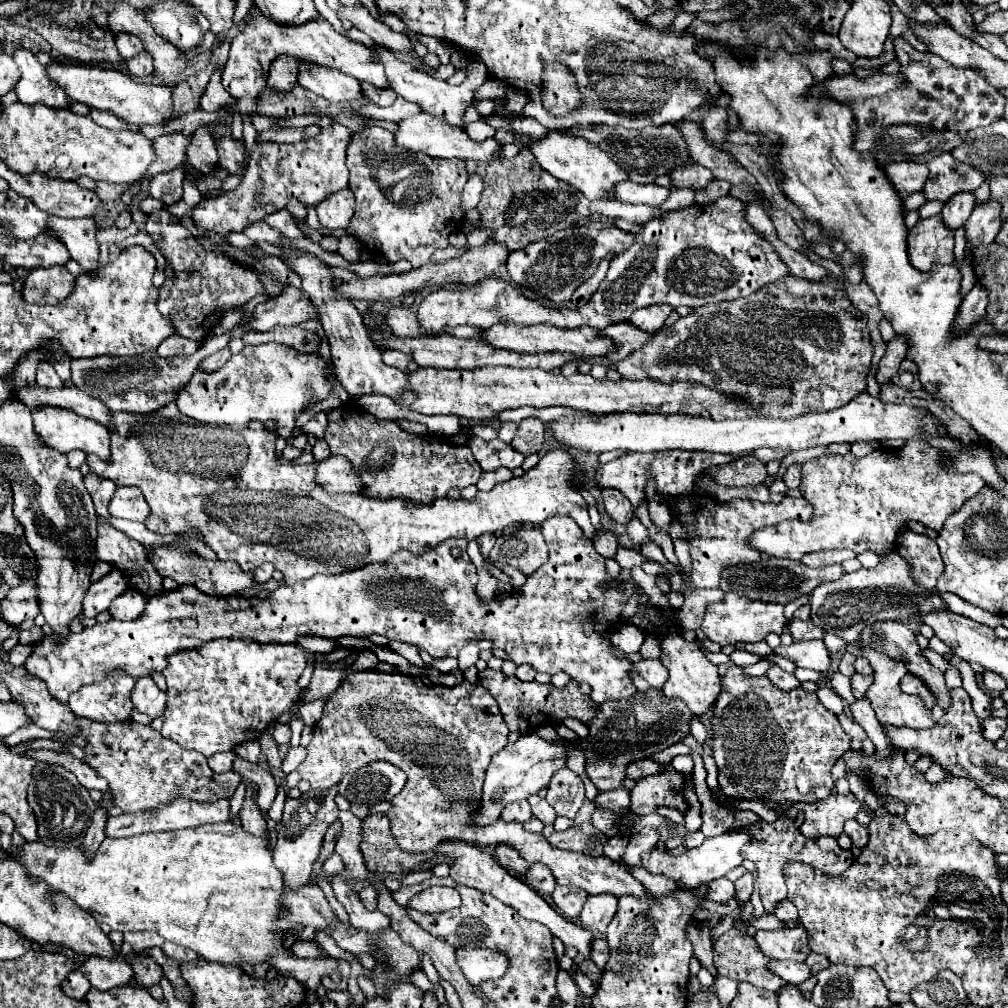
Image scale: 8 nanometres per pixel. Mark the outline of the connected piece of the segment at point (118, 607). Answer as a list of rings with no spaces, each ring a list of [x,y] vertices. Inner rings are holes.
[[[124,592],[124,596],[118,596],[112,600],[108,612],[118,620],[136,620],[146,606],[146,598],[140,592]]]

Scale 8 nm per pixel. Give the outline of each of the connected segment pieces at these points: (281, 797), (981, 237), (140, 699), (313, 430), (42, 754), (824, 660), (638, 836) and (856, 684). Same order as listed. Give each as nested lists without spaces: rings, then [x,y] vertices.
[[[278,788],[278,794],[272,803],[272,806],[270,807],[267,814],[269,815],[270,819],[272,819],[275,822],[279,822],[282,820],[283,810],[284,810],[284,804],[287,799],[287,796],[283,790],[283,788]]]
[[[992,200],[984,202],[984,204],[976,204],[970,218],[966,220],[964,228],[966,228],[966,238],[972,242],[974,248],[980,246],[988,246],[994,242],[996,234],[1002,228],[1002,220],[1000,220],[1000,204],[994,204]]]
[[[150,676],[136,680],[130,698],[132,698],[134,706],[150,718],[160,716],[166,706],[166,694],[154,684],[154,680]]]
[[[319,412],[317,416],[311,418],[308,424],[302,427],[302,431],[314,435],[316,439],[324,438],[327,423],[328,418],[326,413]]]
[[[29,749],[24,755],[28,756],[28,758],[34,758],[36,761],[47,762],[48,764],[62,764],[88,790],[92,790],[92,788],[96,788],[100,792],[108,790],[108,780],[104,780],[100,774],[96,774],[94,768],[90,768],[88,764],[80,762],[78,758],[74,758],[74,756],[70,756],[68,753],[55,753],[45,749]]]
[[[810,640],[810,642],[794,642],[790,646],[780,644],[774,650],[776,656],[788,658],[792,660],[796,666],[800,668],[810,668],[816,672],[824,672],[830,666],[830,658],[828,658],[828,650],[824,646],[822,640]]]
[[[644,828],[640,832],[636,832],[634,836],[630,836],[626,852],[620,860],[622,868],[634,868],[634,866],[642,866],[642,854],[650,852],[652,848],[656,848],[658,844],[658,832],[654,828]]]
[[[852,674],[852,694],[854,694],[854,698],[862,698],[864,694],[866,694],[866,690],[868,690],[868,686],[872,684],[872,676],[862,676],[862,674]]]

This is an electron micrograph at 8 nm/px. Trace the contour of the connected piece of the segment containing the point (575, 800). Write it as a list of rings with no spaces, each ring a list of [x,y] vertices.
[[[560,768],[548,784],[546,800],[552,804],[558,816],[572,820],[584,802],[584,782],[572,770]]]

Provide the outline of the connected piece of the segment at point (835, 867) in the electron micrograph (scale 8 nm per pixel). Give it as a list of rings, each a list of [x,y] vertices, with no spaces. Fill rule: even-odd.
[[[790,802],[780,804],[778,818],[774,822],[766,822],[766,820],[758,820],[754,824],[736,824],[730,828],[730,832],[746,832],[750,836],[750,840],[744,844],[742,848],[742,858],[752,860],[756,864],[756,872],[758,872],[758,888],[760,888],[760,898],[762,904],[766,908],[766,912],[774,910],[774,904],[782,902],[786,898],[786,884],[784,884],[784,876],[782,876],[782,864],[784,860],[800,860],[806,864],[812,864],[814,868],[818,868],[824,874],[830,876],[838,876],[842,872],[846,872],[852,864],[854,864],[854,854],[852,850],[844,850],[838,846],[836,838],[832,836],[816,836],[816,838],[806,838],[796,820],[786,816],[786,810],[790,808]]]

